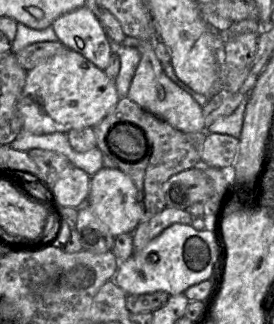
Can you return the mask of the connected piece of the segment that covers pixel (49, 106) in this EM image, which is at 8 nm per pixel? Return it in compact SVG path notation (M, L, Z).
M63 47L27 72L18 101L23 132L33 134L67 133L72 129L94 127L119 101L115 81L80 53Z

